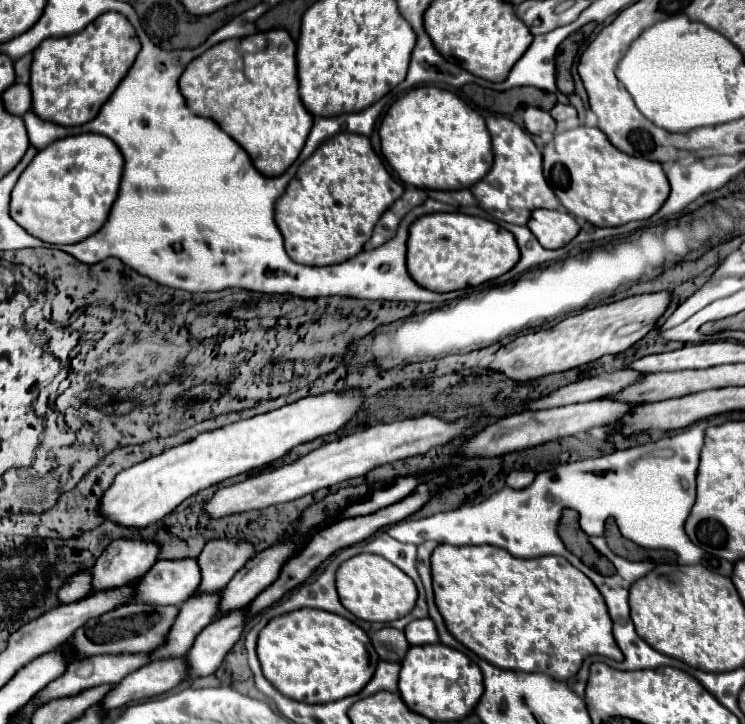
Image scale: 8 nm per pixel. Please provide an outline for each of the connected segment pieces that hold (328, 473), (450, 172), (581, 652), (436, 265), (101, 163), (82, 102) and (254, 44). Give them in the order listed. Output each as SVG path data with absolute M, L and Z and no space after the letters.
M424 415L424 417L418 417L418 419L406 419L406 421L394 421L394 423L388 423L388 425L382 423L382 425L368 427L364 431L352 433L352 435L342 437L338 441L326 443L326 445L318 447L316 451L300 457L294 463L286 463L286 465L282 465L274 471L260 473L260 475L248 477L242 483L218 489L204 503L204 513L210 519L224 519L228 515L254 511L254 509L266 509L270 505L294 501L294 499L298 499L302 495L308 495L308 493L314 493L322 487L332 487L332 485L342 483L346 479L360 477L366 471L374 469L376 465L394 463L398 459L406 459L406 457L412 457L412 455L426 453L428 449L444 445L450 439L454 439L454 435L458 435L470 423L472 423L472 417L462 419L458 423L446 423L442 419Z
M418 87L408 91L388 109L378 133L390 167L404 183L420 189L470 189L492 167L492 137L484 117L446 89Z
M438 545L430 559L436 607L444 617L448 631L480 659L486 659L488 663L502 669L548 673L558 681L574 677L588 655L602 655L614 661L624 659L614 641L612 621L600 591L592 585L592 581L588 581L582 571L572 567L566 559L556 555L518 559L512 557L508 551L492 545Z
M434 213L416 219L408 237L408 271L418 285L448 293L508 273L520 259L516 239L498 223L464 213Z
M84 133L50 143L24 169L10 197L10 215L30 235L50 243L78 243L108 219L122 177L122 155L104 135Z
M104 13L80 33L68 37L50 37L34 49L30 67L32 111L56 125L84 125L96 117L100 107L114 93L116 85L132 67L140 51L134 27L120 13Z
M270 29L264 33L254 33L244 39L228 39L196 57L184 69L178 81L180 93L186 99L190 113L218 123L220 129L226 131L248 153L252 165L260 169L260 173L266 177L282 175L298 159L314 121L298 97L294 49L296 43L288 33L284 33L284 29Z

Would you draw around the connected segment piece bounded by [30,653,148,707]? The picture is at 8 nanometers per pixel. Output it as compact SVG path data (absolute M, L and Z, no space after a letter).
M138 653L138 655L120 655L120 657L116 657L116 655L100 655L100 657L76 661L76 663L68 665L66 671L64 671L58 679L50 681L40 693L36 693L36 695L32 697L30 703L34 703L34 707L42 707L42 705L46 705L46 703L50 703L50 701L54 701L54 699L72 697L72 695L78 695L78 693L82 693L82 691L86 691L86 689L96 687L96 685L104 685L104 683L112 683L112 685L114 685L114 683L122 681L126 675L130 675L132 671L144 667L146 663L148 663L146 653Z

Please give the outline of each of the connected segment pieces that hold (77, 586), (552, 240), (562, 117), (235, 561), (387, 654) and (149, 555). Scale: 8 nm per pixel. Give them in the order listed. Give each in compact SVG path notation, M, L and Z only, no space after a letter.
M80 571L76 577L70 577L66 581L66 585L58 593L60 603L74 603L88 597L88 573L90 571Z
M536 209L528 221L528 227L546 249L560 249L570 243L578 233L578 223L570 213Z
M558 103L550 113L556 121L566 121L570 117L576 117L576 109L572 105L562 105L562 103Z
M216 539L210 541L198 557L200 565L200 585L194 595L216 593L228 585L238 569L254 555L254 545L236 539Z
M384 627L372 635L372 645L380 659L384 661L394 661L400 663L404 659L404 653L408 651L408 641L402 631L394 627Z
M116 539L92 567L92 593L124 587L142 577L156 563L158 543L142 539Z

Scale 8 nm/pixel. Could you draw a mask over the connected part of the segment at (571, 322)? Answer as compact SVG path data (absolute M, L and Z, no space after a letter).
M658 291L658 293L648 293L648 295L626 297L610 305L584 309L576 315L566 317L552 329L516 337L512 343L496 351L494 363L490 365L490 369L500 371L514 381L532 381L542 375L568 371L578 365L596 361L606 353L614 353L614 355L622 353L654 329L656 321L668 309L670 301L672 301L670 291Z

